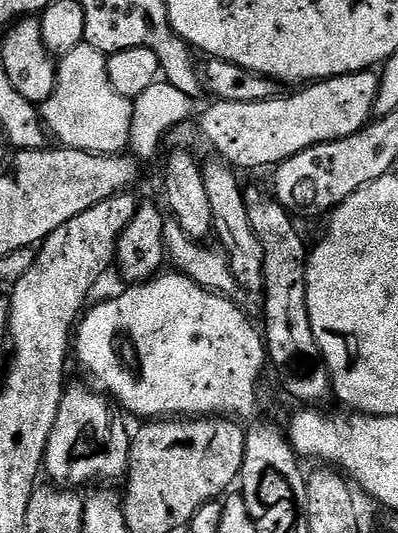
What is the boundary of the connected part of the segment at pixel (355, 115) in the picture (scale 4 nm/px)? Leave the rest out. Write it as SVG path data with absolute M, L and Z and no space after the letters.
M375 70L350 72L328 80L308 83L284 100L229 102L220 100L199 120L203 140L219 152L218 159L232 169L278 166L306 148L344 140L367 127L375 116L380 73Z

